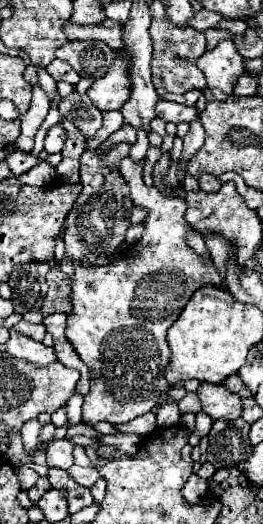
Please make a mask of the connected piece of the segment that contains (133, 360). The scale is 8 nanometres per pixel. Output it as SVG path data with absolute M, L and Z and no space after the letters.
M131 157L121 159L121 173L123 173L127 185L131 187L131 201L133 201L133 205L141 205L141 207L149 213L149 217L145 219L145 233L143 233L143 237L141 237L127 253L117 255L109 265L103 265L103 267L77 267L77 269L75 269L75 275L73 275L73 293L71 293L73 311L71 311L69 319L67 319L67 339L69 339L69 343L75 347L75 351L77 351L79 357L83 359L83 363L85 363L85 365L89 367L89 371L91 371L91 389L89 389L89 393L85 395L85 401L83 401L83 423L85 423L85 425L95 425L95 423L101 423L101 421L109 421L109 423L115 423L115 425L129 423L131 419L149 413L149 411L159 403L161 395L163 395L163 393L167 391L167 387L169 387L169 383L167 383L167 379L165 379L165 367L167 367L169 357L171 357L171 349L169 349L167 339L165 339L167 329L175 323L175 319L179 317L181 309L187 305L187 301L191 299L191 295L193 295L197 289L201 289L203 285L209 285L209 283L221 285L221 275L219 275L219 269L213 265L213 261L211 261L209 257L197 255L197 253L187 245L187 235L189 235L189 231L193 231L193 229L189 229L189 223L185 221L185 205L187 205L187 201L185 201L183 197L169 195L167 189L159 189L159 187L155 187L155 185L153 185L153 187L147 187L147 185L143 183L143 159L141 159L141 161L133 161Z

